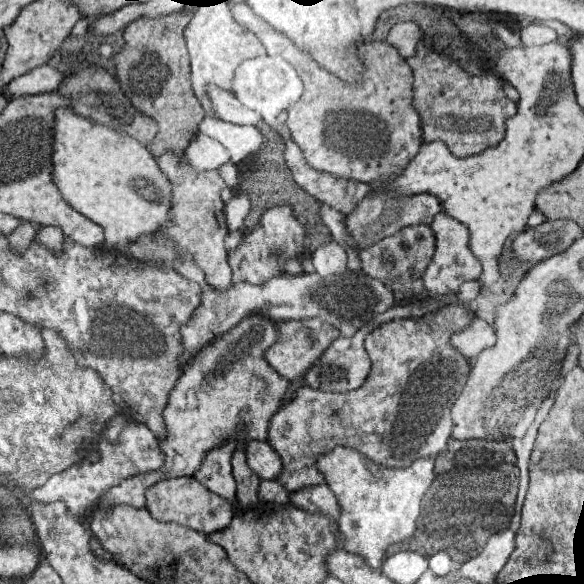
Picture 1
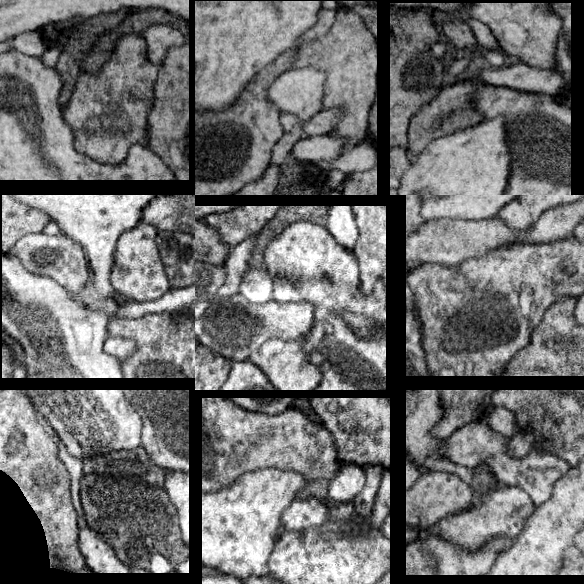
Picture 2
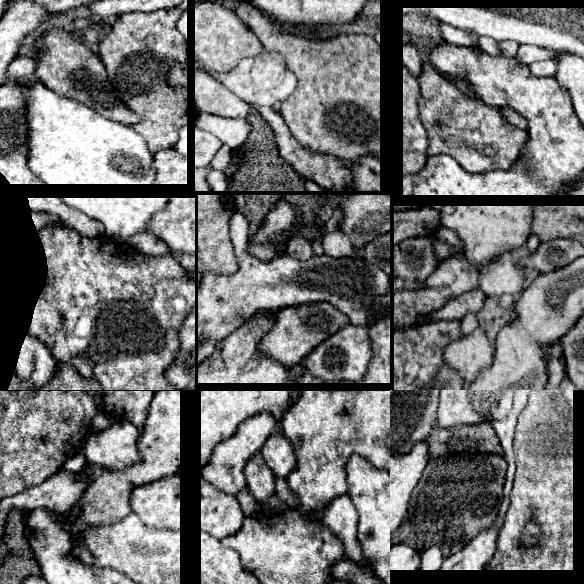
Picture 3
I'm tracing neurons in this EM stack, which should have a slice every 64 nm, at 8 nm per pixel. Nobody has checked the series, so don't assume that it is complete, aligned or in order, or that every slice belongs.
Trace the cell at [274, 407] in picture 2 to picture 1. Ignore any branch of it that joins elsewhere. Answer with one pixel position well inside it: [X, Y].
[344, 366]

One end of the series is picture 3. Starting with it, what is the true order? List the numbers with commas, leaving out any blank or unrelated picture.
3, 1, 2

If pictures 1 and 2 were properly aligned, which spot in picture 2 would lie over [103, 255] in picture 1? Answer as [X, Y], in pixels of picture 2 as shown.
[502, 241]

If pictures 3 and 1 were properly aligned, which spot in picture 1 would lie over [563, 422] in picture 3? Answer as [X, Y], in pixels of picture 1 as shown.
[583, 434]

